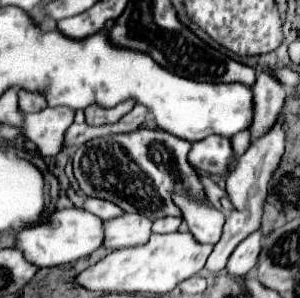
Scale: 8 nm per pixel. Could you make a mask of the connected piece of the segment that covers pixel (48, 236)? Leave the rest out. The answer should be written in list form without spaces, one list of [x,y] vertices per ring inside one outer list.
[[[60,209],[54,211],[46,223],[38,223],[18,233],[18,247],[38,267],[54,267],[54,265],[68,265],[76,259],[92,255],[96,249],[104,245],[104,221],[86,209]]]

